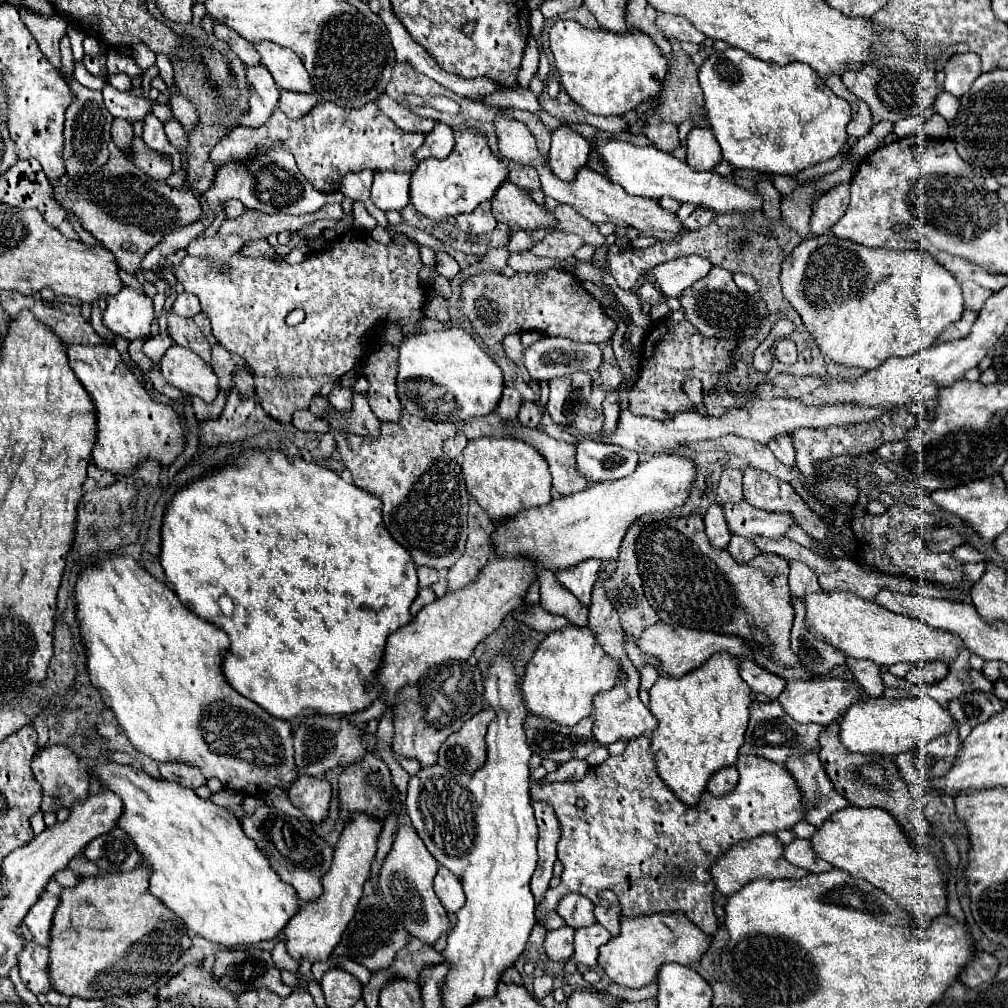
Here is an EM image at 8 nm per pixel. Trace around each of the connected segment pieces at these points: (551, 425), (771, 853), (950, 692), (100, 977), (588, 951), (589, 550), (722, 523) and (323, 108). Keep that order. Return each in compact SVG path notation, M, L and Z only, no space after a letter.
M544 414L540 428L542 428L542 430L548 434L548 436L552 436L552 438L566 440L566 442L570 442L570 444L576 444L576 440L574 440L574 438L570 438L570 434L564 434L562 426L560 426L560 424L556 424L556 422L552 422L552 418L550 418L548 414Z
M764 834L754 840L740 842L732 846L712 868L712 878L716 880L716 890L720 890L726 896L736 894L744 884L758 880L758 878L768 878L768 880L778 880L778 878L804 878L810 872L804 868L796 868L784 858L784 844L778 840L776 834Z
M964 648L958 654L958 658L950 664L950 672L946 678L942 678L936 684L920 684L920 686L914 684L916 694L918 692L926 694L936 702L942 702L942 706L946 706L952 698L958 698L976 690L992 694L992 682L980 670L974 670L968 660L970 660L970 652Z
M140 864L140 866L136 866L134 870L128 870L128 872L114 872L114 874L104 874L104 876L80 878L78 886L62 890L60 906L56 908L56 918L54 918L54 924L52 924L54 928L52 928L52 938L50 938L50 982L52 982L54 990L58 990L60 994L66 994L70 998L78 996L78 998L92 998L92 1000L138 994L142 990L148 990L162 976L166 976L170 966L182 956L182 952L192 946L192 940L190 940L190 936L188 936L188 932L184 928L184 922L172 910L168 910L156 896L152 896L148 892L148 880L150 880L150 868Z
M600 924L576 930L576 936L574 936L574 960L578 964L596 968L598 966L598 948L602 944L606 944L610 938L612 938L610 932Z
M668 452L652 454L640 460L638 468L620 480L592 484L582 492L554 498L546 506L524 510L514 518L498 522L492 534L492 546L500 556L524 554L548 570L570 568L588 558L608 562L608 558L618 558L620 542L630 524L640 516L684 506L694 478L696 464L690 458Z
M720 504L710 506L710 510L704 516L704 526L706 526L706 536L710 538L710 544L714 548L726 548L730 542L728 534L728 524L724 518L724 510Z
M318 102L306 116L290 120L278 108L272 112L266 124L258 128L234 128L212 150L210 158L220 168L228 160L242 160L256 152L256 148L272 146L274 142L286 142L296 158L296 166L316 190L336 192L348 172L372 170L406 170L412 172L412 154L422 146L424 132L404 132L388 116L380 114L380 108L370 102L362 108L344 108L332 102Z

